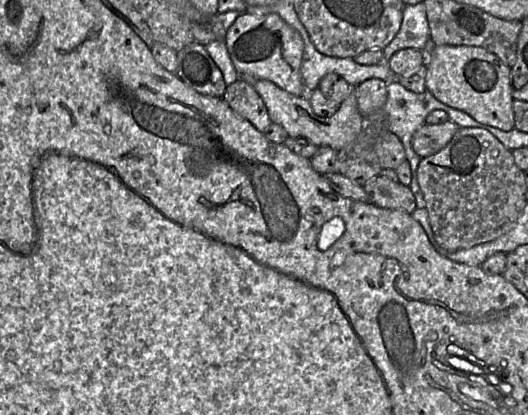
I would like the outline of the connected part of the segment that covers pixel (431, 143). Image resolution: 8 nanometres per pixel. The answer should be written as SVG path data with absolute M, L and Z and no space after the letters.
M452 121L425 124L414 133L412 147L422 158L434 155L449 143L458 128L459 126Z

